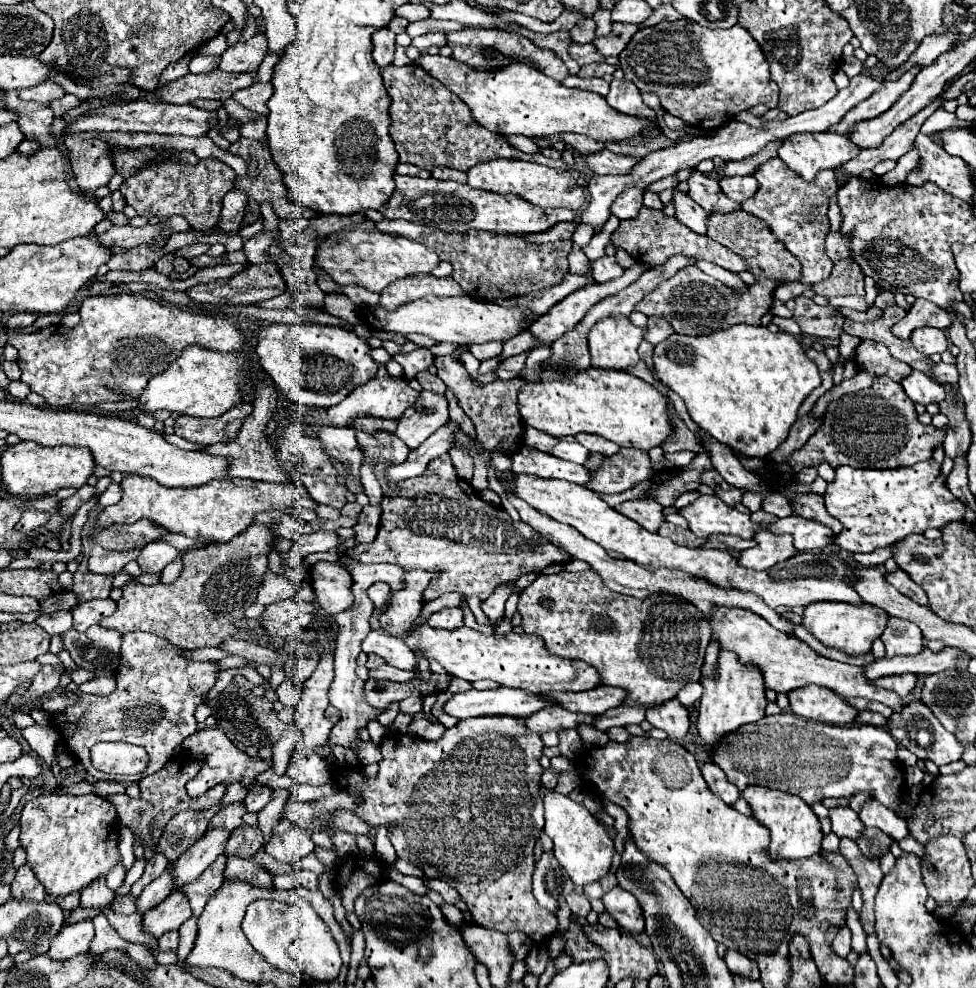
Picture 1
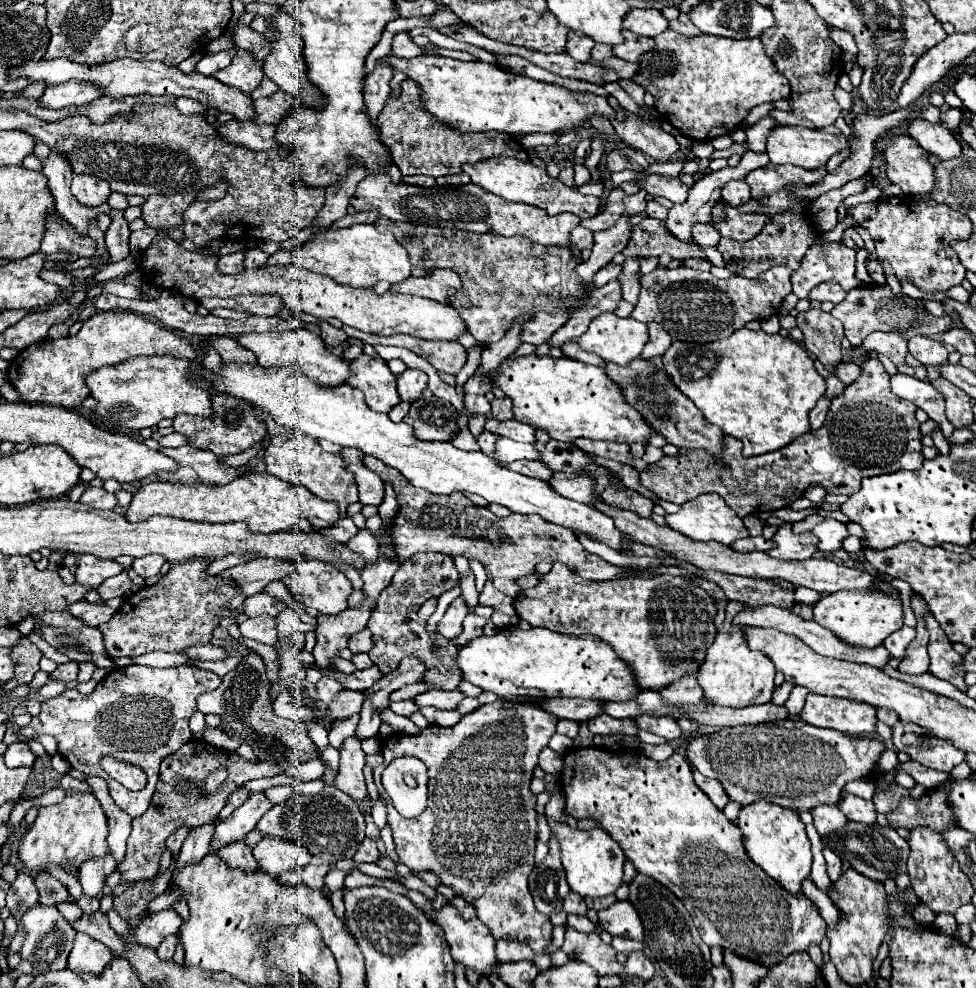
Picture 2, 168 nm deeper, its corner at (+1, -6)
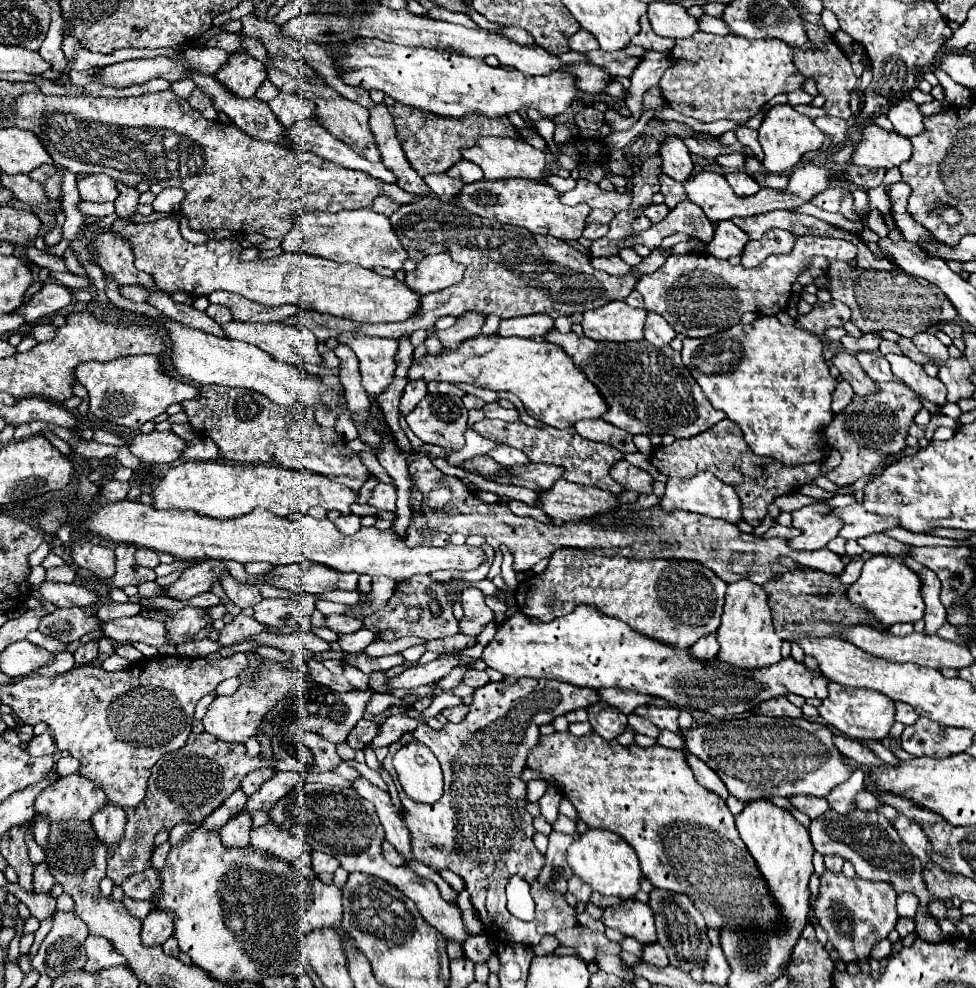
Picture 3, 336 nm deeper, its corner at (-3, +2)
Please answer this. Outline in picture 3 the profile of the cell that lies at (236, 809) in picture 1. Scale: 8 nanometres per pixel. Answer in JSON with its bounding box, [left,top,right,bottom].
[242,768,276,794]

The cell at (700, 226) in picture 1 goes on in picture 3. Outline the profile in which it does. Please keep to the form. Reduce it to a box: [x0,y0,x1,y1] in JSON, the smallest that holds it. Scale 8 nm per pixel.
[708,220,750,258]

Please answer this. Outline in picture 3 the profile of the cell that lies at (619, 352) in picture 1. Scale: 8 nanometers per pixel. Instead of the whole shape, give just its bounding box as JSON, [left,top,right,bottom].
[582,302,646,342]

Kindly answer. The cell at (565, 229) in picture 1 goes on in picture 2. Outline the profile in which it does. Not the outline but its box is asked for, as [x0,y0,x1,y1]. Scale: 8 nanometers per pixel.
[570,226,592,250]

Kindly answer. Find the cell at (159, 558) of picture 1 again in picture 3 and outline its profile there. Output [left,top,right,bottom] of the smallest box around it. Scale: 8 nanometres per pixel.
[134,548,160,568]

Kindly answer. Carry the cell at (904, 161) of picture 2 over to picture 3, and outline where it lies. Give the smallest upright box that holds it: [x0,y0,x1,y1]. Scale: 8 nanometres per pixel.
[852,124,912,168]

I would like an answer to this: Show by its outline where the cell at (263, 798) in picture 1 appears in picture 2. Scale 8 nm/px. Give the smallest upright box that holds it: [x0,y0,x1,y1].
[210,794,272,852]

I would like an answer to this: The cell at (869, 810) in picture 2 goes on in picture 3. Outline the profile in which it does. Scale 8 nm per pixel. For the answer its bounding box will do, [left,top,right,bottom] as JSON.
[826,770,864,814]

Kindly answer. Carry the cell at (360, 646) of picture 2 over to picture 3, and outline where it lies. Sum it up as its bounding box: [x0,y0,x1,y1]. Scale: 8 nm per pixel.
[324,614,362,634]

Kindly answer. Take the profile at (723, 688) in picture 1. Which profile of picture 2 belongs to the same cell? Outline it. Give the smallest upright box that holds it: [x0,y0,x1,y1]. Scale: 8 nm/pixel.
[698,602,774,706]

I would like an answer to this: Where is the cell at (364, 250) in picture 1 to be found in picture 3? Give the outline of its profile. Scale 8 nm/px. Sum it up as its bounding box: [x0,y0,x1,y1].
[280,208,408,270]

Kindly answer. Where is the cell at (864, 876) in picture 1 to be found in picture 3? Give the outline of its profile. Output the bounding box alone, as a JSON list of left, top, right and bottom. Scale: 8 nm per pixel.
[810,870,898,962]

